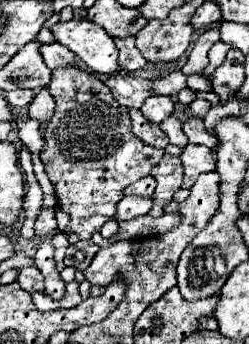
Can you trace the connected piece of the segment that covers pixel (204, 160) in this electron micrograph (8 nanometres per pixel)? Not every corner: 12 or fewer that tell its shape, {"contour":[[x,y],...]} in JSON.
{"contour":[[188,144],[182,188],[192,188],[204,172],[216,170],[216,156],[206,146]]}

